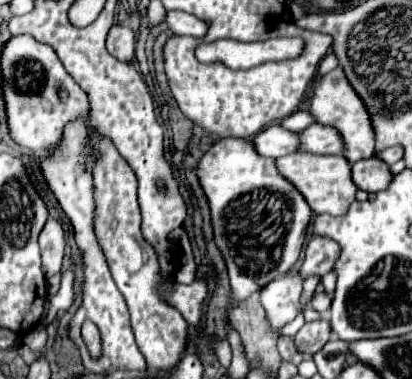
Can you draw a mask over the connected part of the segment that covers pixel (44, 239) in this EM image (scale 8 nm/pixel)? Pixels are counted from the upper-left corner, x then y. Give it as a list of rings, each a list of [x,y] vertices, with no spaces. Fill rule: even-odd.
[[[48,220],[38,236],[40,252],[42,252],[42,272],[46,278],[52,278],[60,272],[64,250],[66,250],[66,236],[64,228],[58,220]]]

